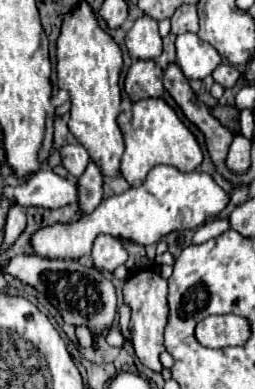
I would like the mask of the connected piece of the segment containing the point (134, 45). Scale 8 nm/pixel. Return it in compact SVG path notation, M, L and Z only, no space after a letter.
M149 16L137 18L133 28L127 32L125 44L131 58L137 58L137 60L157 58L161 54L161 36L157 30L157 22Z

